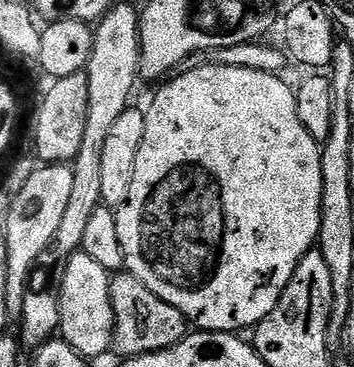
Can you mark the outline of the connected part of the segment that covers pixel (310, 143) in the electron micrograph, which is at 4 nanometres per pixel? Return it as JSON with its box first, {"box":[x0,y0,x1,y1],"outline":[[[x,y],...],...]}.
{"box":[116,63,322,334],"outline":[[[213,63],[181,73],[171,76],[161,86],[163,89],[155,95],[154,102],[145,106],[144,143],[140,143],[140,155],[136,155],[136,175],[132,175],[132,191],[128,191],[128,199],[116,211],[116,232],[120,235],[120,247],[126,260],[125,268],[133,277],[140,279],[140,283],[144,283],[148,291],[164,299],[164,303],[176,307],[176,311],[180,311],[186,316],[187,322],[199,330],[207,333],[241,334],[246,331],[242,329],[253,330],[274,310],[300,259],[304,259],[304,255],[318,244],[318,233],[321,231],[322,150],[319,142],[304,127],[304,123],[300,123],[295,90],[289,89],[281,81],[281,76]]]}

